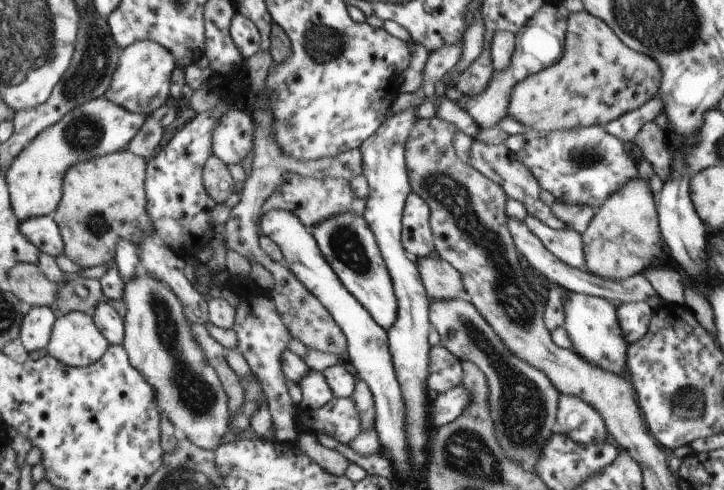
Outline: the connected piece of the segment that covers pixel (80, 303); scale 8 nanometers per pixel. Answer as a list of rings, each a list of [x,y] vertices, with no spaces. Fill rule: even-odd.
[[[74,277],[59,287],[56,306],[62,314],[91,312],[98,302],[107,300],[99,280]]]

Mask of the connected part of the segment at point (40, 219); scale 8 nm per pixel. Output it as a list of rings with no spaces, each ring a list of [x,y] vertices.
[[[34,216],[19,220],[20,232],[24,233],[36,248],[48,256],[60,256],[66,245],[63,243],[62,231],[52,216]]]

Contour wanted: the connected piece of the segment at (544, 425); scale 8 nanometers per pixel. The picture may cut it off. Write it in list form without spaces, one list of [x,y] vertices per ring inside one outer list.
[[[462,298],[430,302],[429,320],[432,328],[440,334],[440,345],[445,346],[458,360],[472,361],[486,375],[492,432],[500,444],[500,450],[504,450],[502,454],[522,468],[532,470],[544,452],[544,444],[548,444],[557,429],[560,392],[544,372],[508,352],[505,341],[496,336],[494,329],[470,301]]]

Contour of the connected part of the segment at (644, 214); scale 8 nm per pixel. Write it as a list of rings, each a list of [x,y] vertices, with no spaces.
[[[639,176],[626,182],[604,201],[586,232],[581,234],[586,272],[608,280],[626,280],[643,273],[656,260],[665,243],[659,228],[655,201],[648,182]]]

